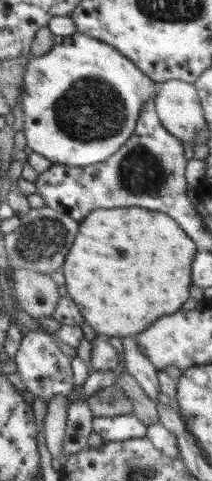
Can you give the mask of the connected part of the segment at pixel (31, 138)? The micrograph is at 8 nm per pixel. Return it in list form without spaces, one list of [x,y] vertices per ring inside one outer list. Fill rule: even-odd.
[[[76,33],[48,54],[30,59],[22,89],[22,133],[28,147],[53,164],[79,168],[108,159],[124,145],[145,103],[158,93],[158,83],[114,47]]]

